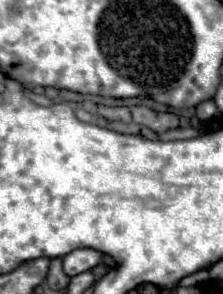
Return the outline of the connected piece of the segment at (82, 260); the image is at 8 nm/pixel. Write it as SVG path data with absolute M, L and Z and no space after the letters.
M79 248L79 250L73 250L67 256L63 256L63 272L73 278L81 272L87 272L87 270L95 268L99 260L101 260L101 254L97 250Z

